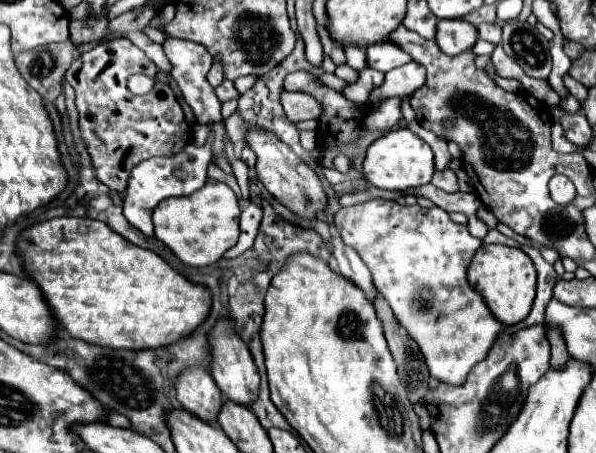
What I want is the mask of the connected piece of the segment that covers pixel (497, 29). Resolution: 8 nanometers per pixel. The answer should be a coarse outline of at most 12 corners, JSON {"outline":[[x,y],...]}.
{"outline":[[496,23],[478,25],[480,39],[498,45],[502,27]]}

